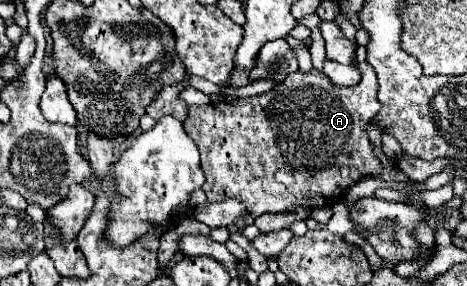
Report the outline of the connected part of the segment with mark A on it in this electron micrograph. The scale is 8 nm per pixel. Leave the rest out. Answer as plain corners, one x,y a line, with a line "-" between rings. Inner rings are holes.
362,62
362,80
356,86
336,86
324,72
294,72
272,90
240,98
236,104
206,104
188,106
184,120
186,134
196,142
202,158
206,182
202,190
208,202
222,202
226,198
242,200
256,218
264,212
288,212
296,204
306,208
332,206
342,198
348,186
364,176
378,174
378,160
374,160
372,144
366,134
366,124
380,112
378,80
368,62

